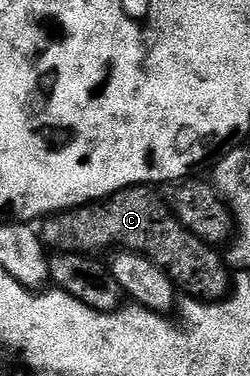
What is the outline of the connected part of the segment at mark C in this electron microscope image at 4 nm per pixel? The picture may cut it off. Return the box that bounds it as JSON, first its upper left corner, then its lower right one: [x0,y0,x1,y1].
[41,185,232,301]

